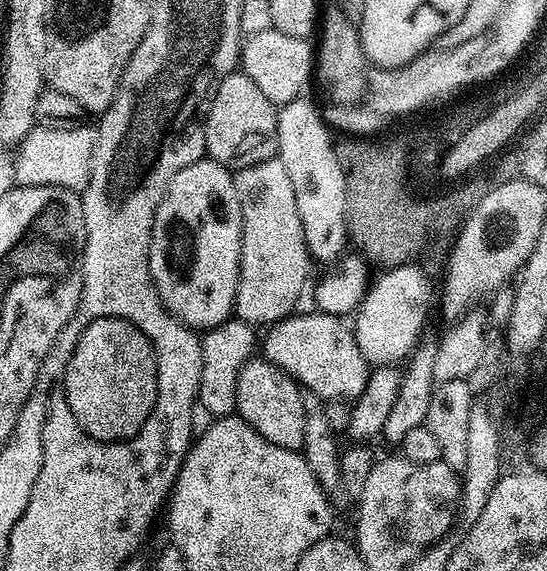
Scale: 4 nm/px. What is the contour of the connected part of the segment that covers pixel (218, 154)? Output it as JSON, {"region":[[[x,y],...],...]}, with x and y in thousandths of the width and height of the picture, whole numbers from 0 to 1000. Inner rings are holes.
{"region":[[[430,126],[402,140],[369,222],[382,282],[400,284],[422,299],[444,298],[506,271],[508,193],[446,128]]]}

